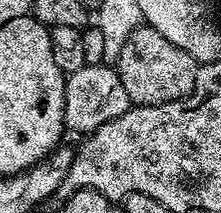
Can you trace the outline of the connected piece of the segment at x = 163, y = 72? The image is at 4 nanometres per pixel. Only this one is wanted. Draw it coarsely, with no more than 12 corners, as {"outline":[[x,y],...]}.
{"outline":[[146,23],[117,58],[132,105],[179,101],[199,65]]}

